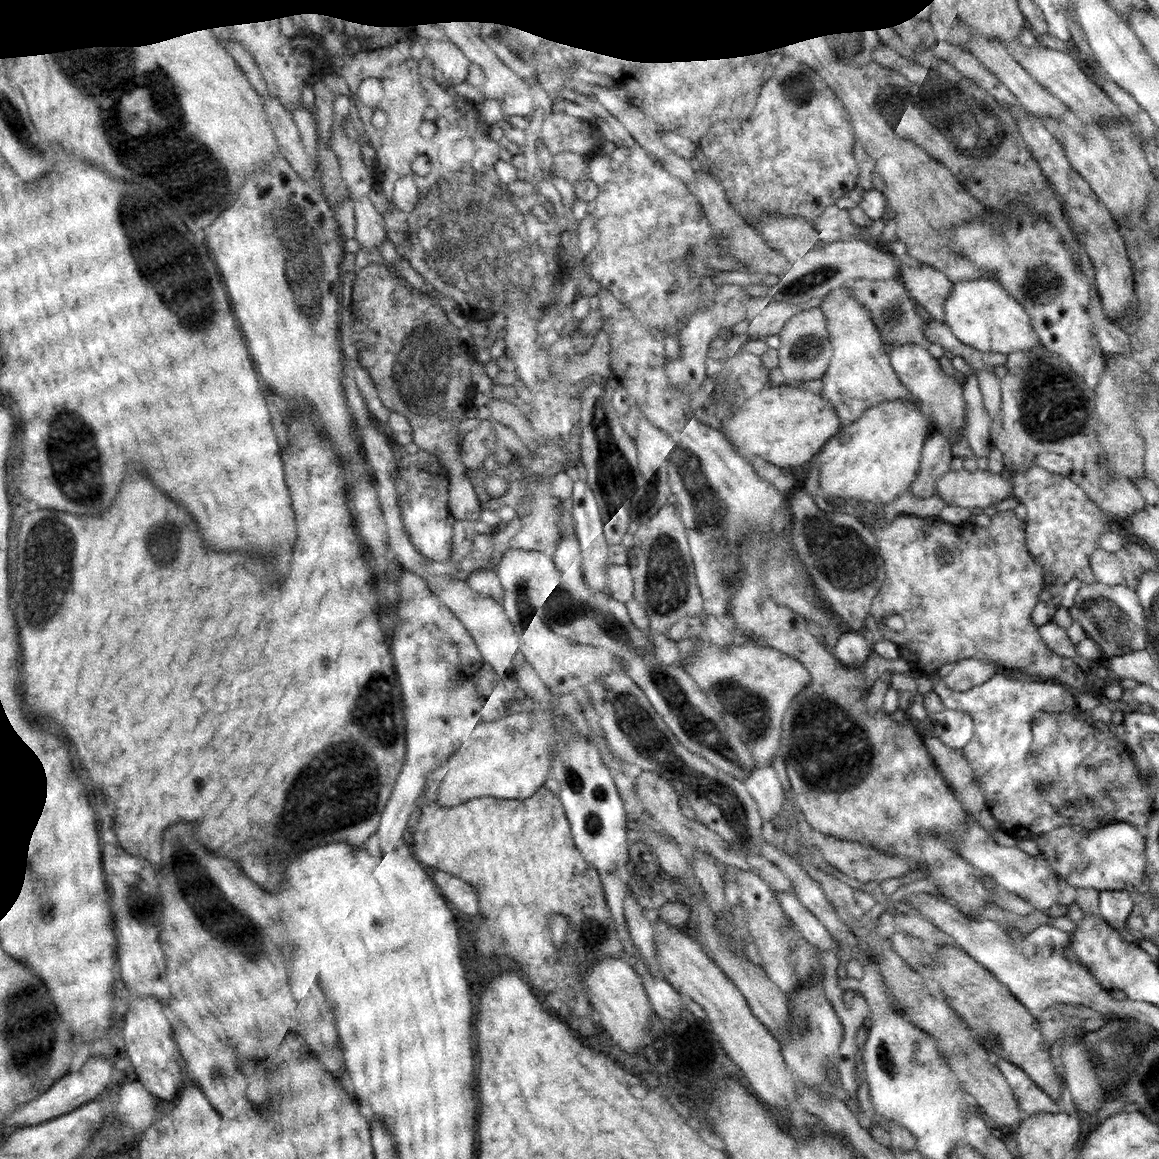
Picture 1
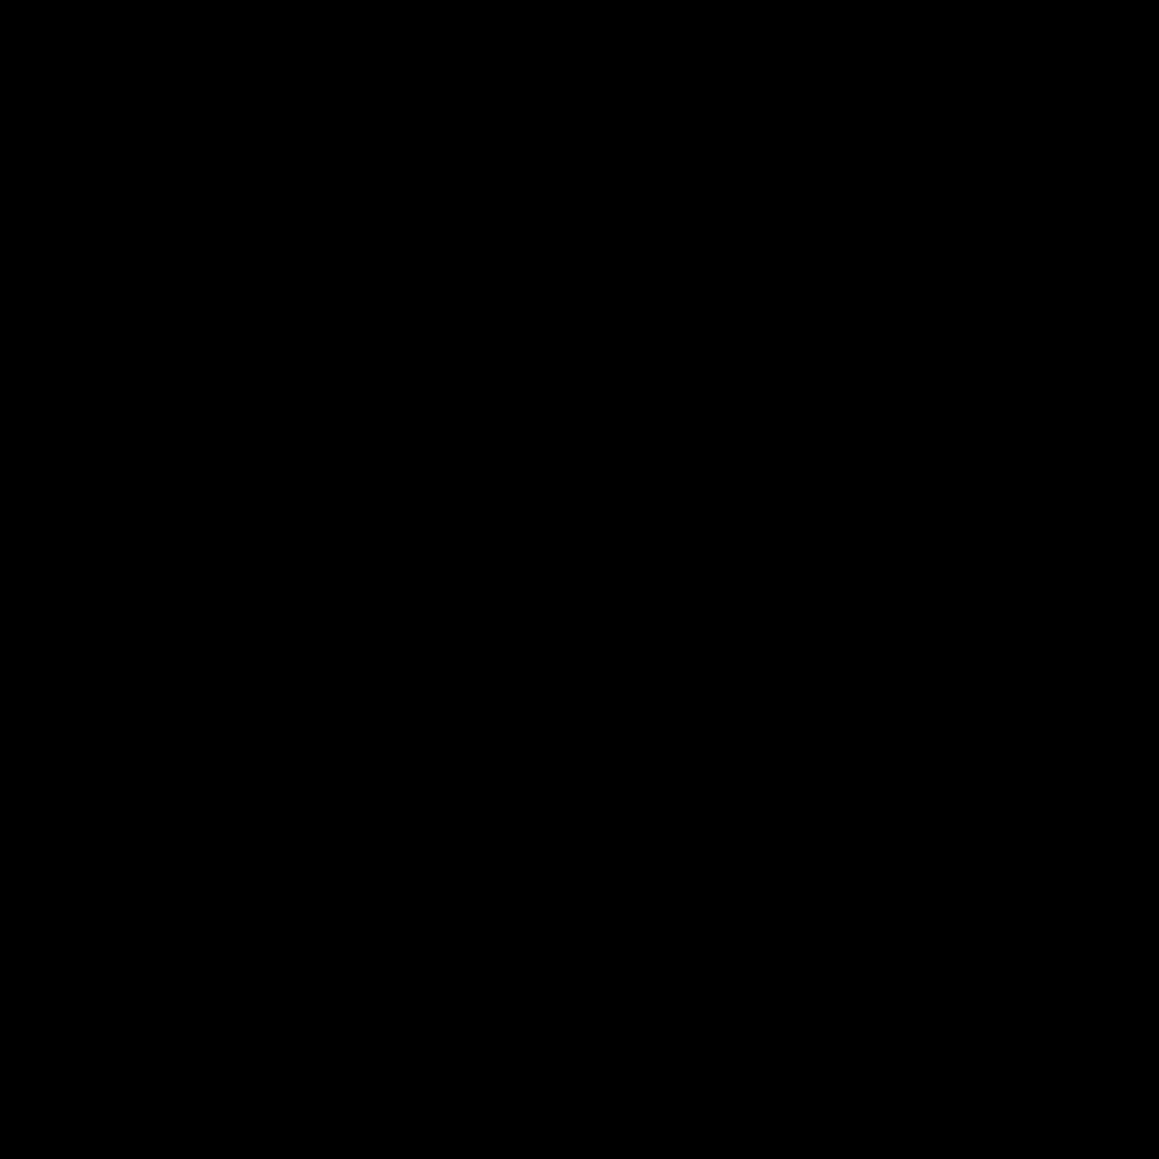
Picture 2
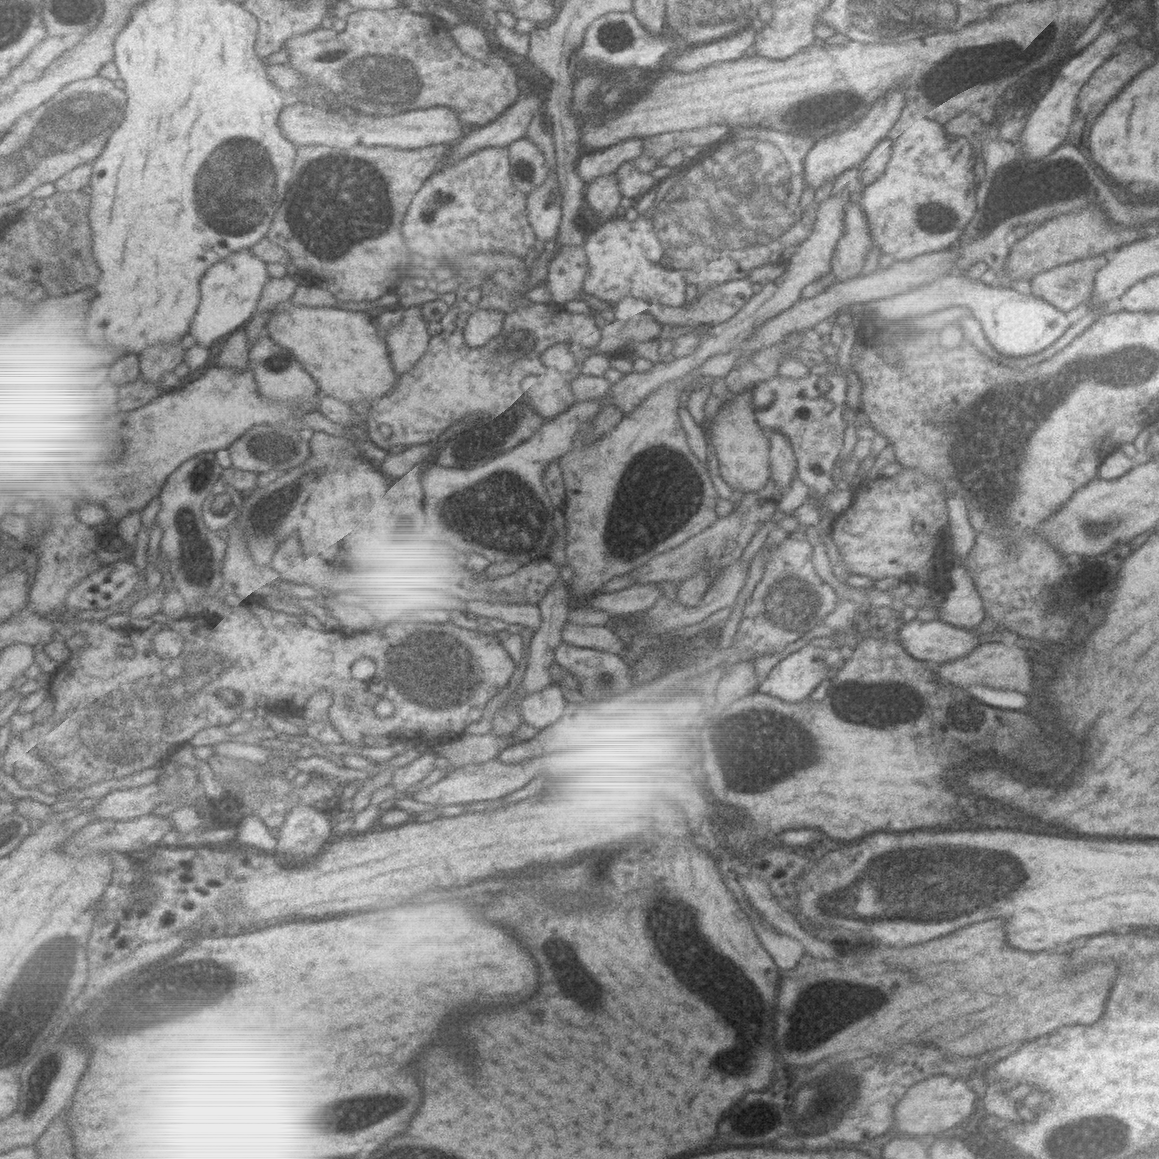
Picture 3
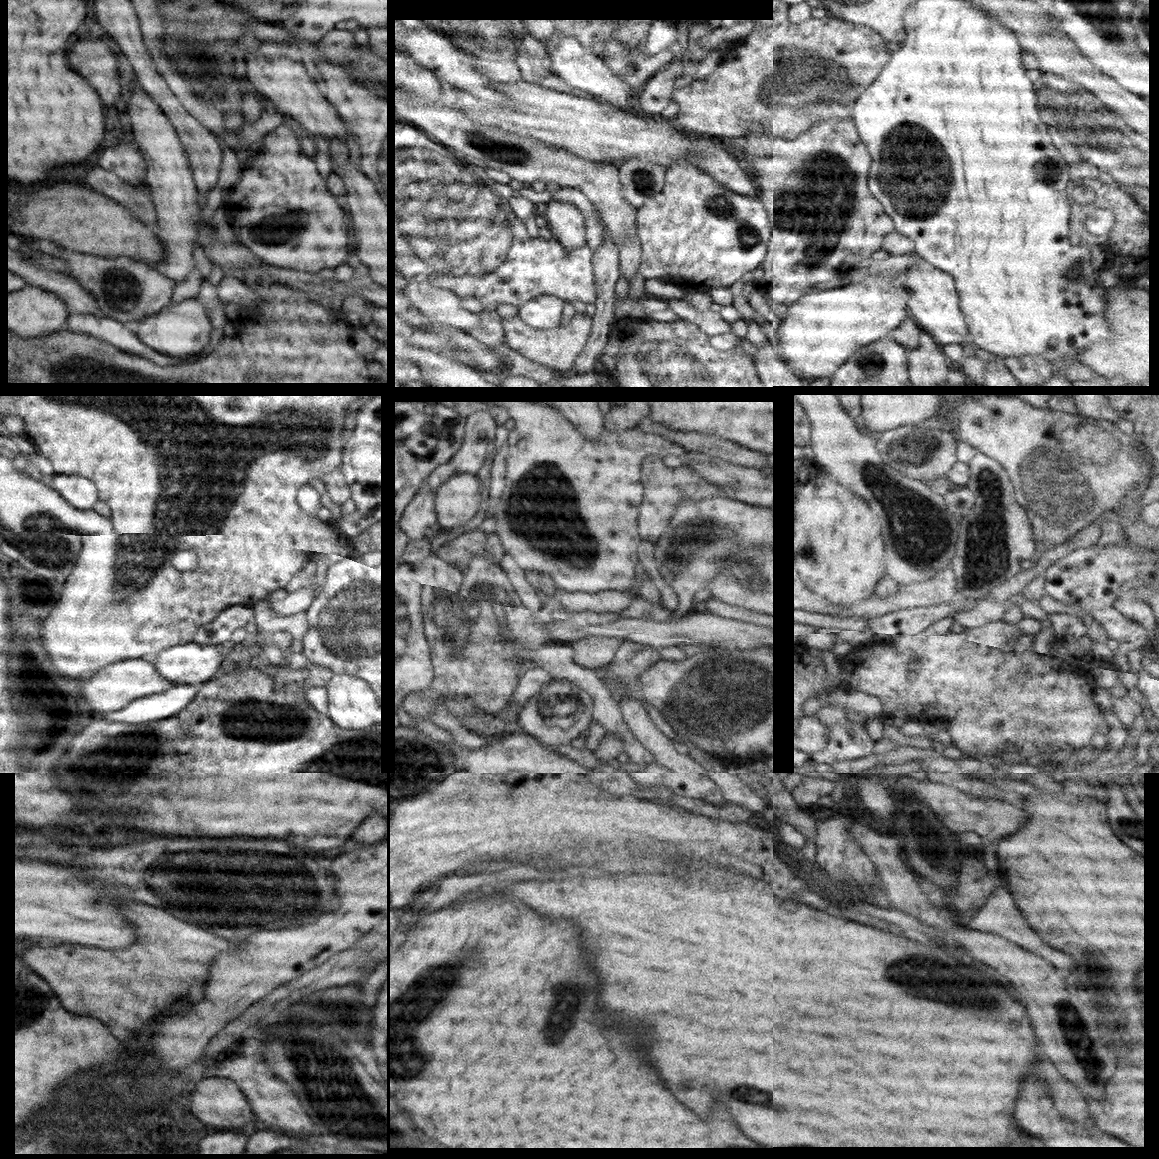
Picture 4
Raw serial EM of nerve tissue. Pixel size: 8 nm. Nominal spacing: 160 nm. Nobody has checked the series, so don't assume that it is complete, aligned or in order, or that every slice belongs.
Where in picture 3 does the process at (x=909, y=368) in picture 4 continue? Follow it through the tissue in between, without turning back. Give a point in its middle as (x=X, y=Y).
(x=237, y=352)

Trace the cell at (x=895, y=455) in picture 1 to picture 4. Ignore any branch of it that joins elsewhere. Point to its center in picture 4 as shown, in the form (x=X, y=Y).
(x=820, y=330)

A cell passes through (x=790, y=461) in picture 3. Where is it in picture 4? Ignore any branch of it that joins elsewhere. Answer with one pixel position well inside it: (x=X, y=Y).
(x=419, y=522)

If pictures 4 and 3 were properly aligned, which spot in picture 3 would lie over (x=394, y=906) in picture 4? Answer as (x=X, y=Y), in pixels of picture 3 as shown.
(x=765, y=909)

